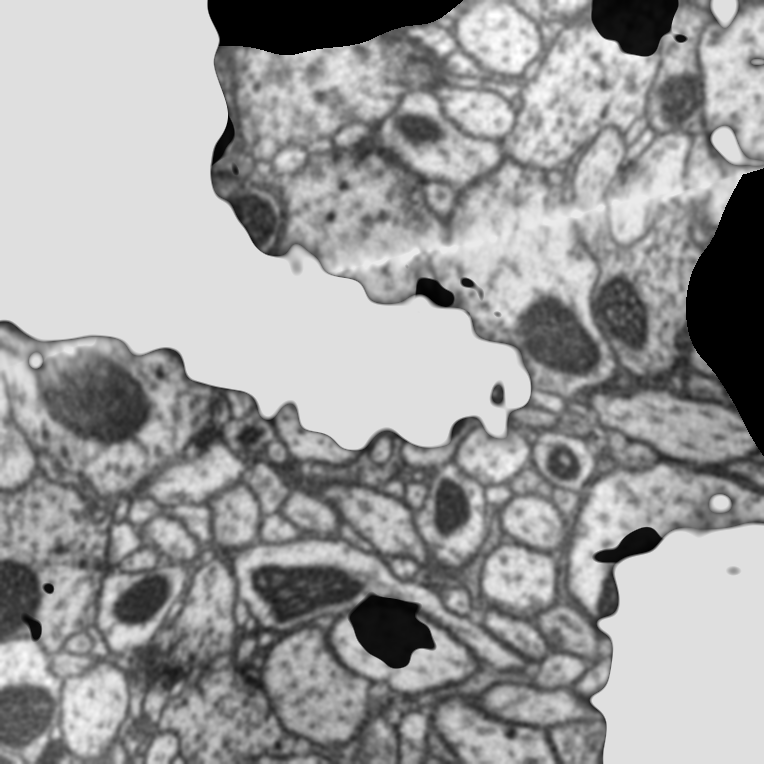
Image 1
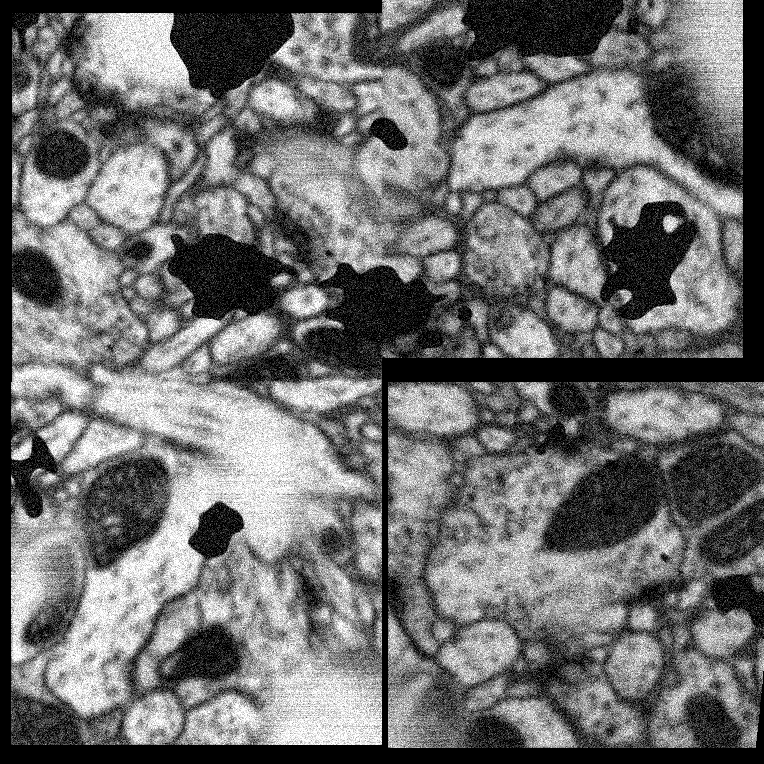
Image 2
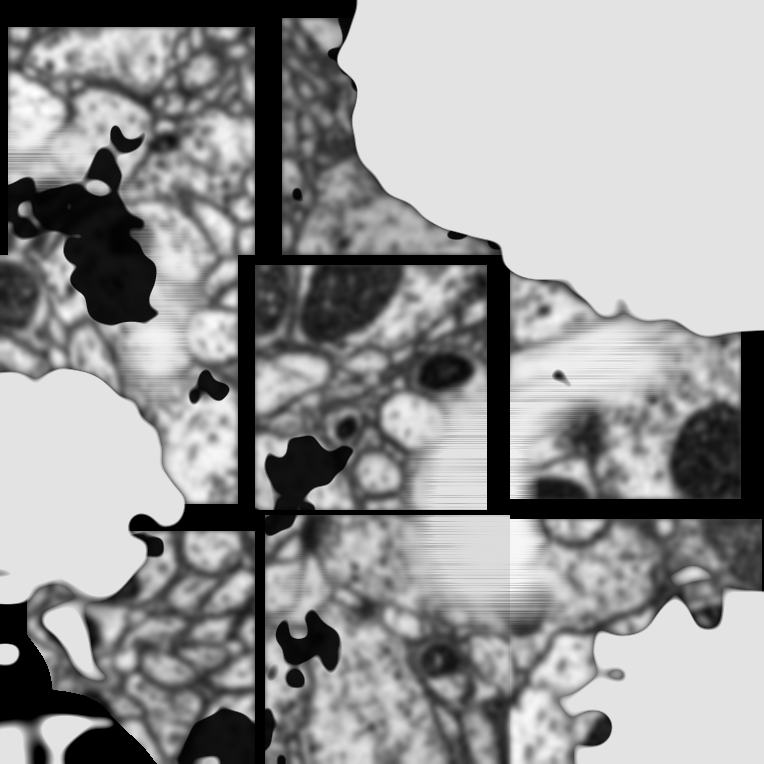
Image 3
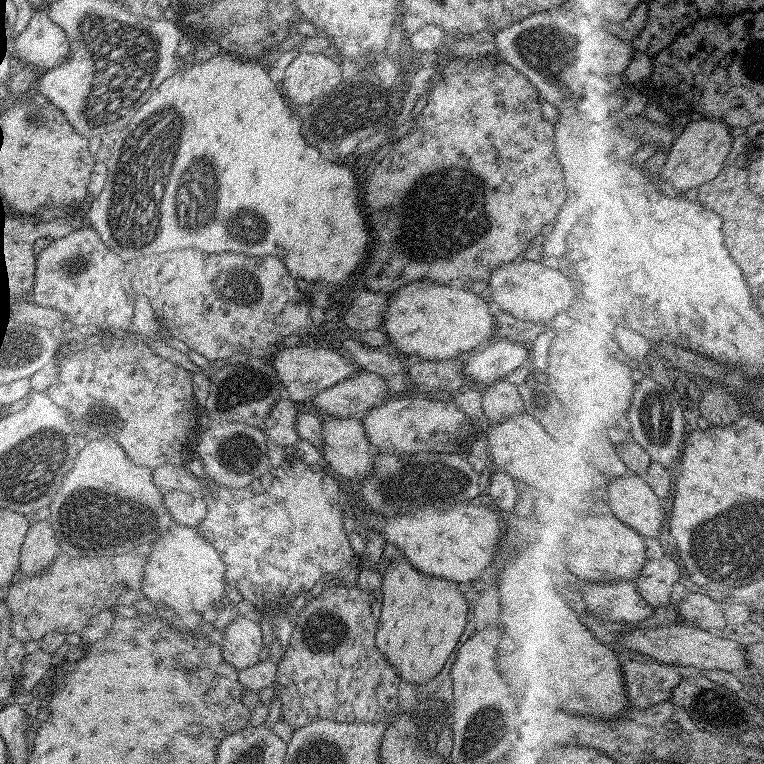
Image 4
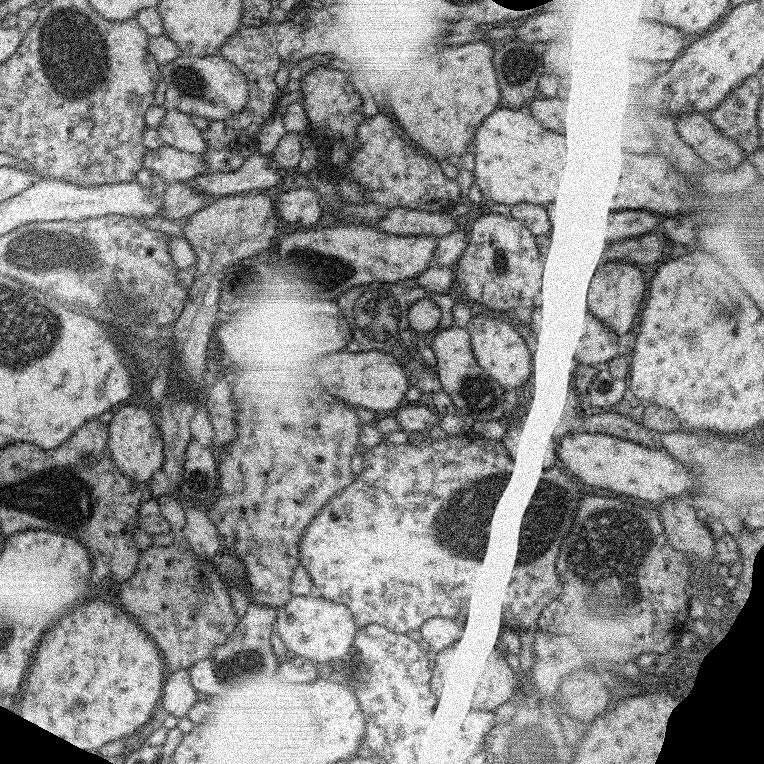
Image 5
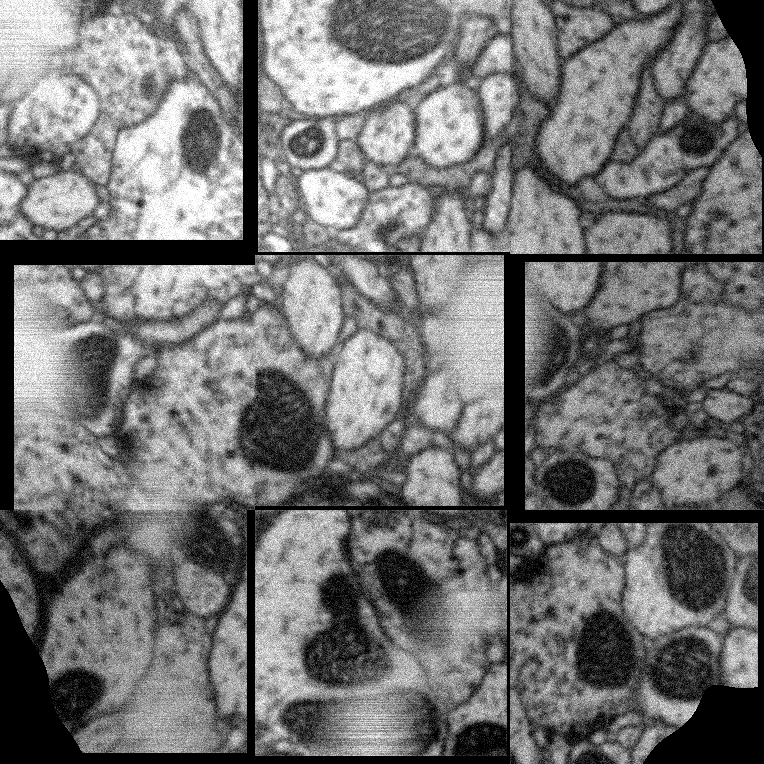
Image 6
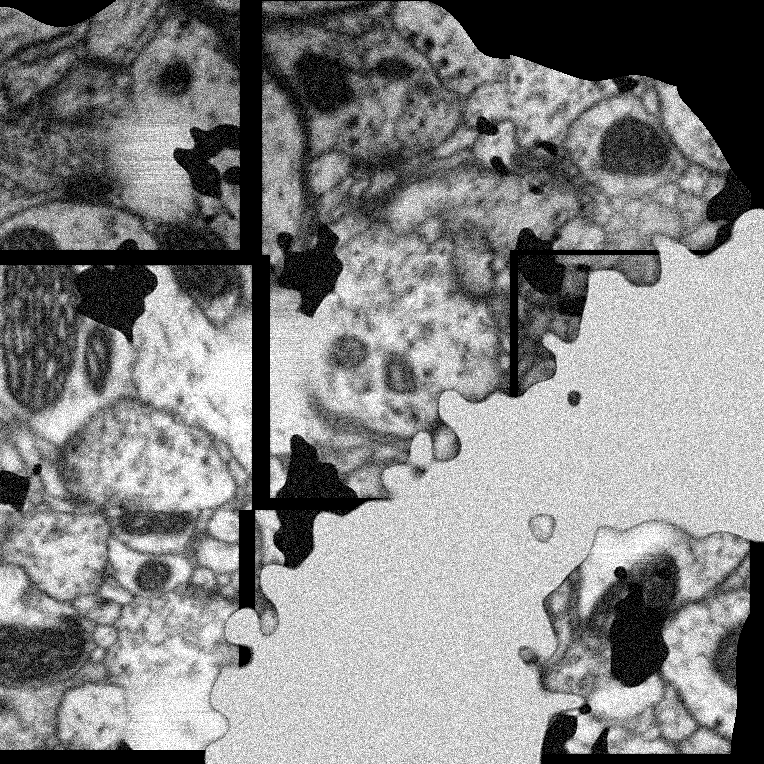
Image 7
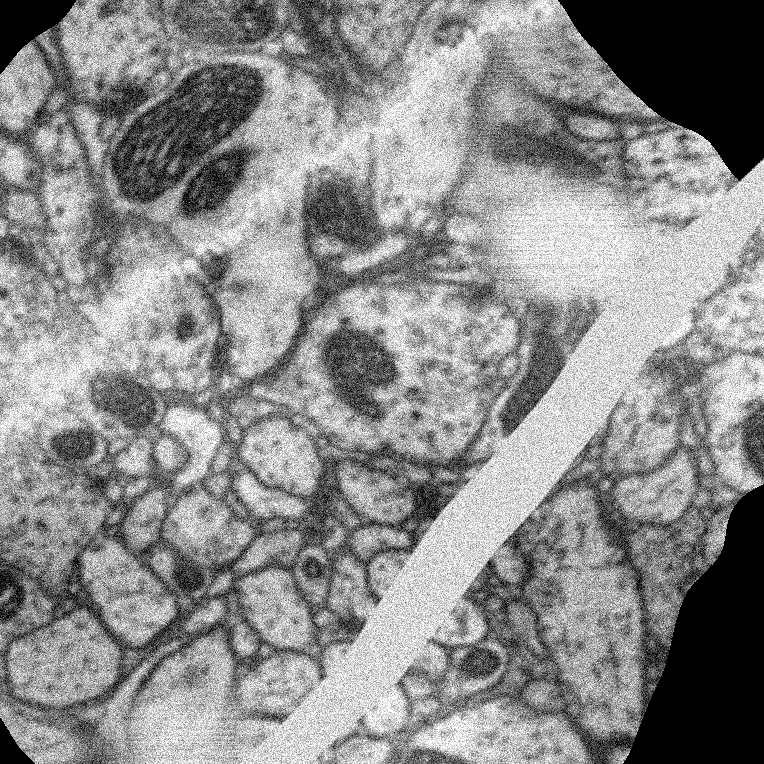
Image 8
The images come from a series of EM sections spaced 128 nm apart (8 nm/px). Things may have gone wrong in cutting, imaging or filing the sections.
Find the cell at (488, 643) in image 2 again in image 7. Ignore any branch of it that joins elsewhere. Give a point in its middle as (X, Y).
(503, 144)

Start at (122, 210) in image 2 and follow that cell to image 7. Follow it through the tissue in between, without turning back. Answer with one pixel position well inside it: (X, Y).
(91, 717)

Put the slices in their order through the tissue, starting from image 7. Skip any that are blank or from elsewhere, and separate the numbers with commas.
7, 8, 4, 6, 1, 3, 5, 2

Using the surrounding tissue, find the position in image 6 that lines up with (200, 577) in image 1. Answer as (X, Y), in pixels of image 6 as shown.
(546, 448)

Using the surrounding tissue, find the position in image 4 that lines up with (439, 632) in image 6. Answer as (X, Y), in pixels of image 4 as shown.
(176, 282)

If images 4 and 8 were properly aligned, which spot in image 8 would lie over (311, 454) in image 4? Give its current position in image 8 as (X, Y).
(120, 481)

